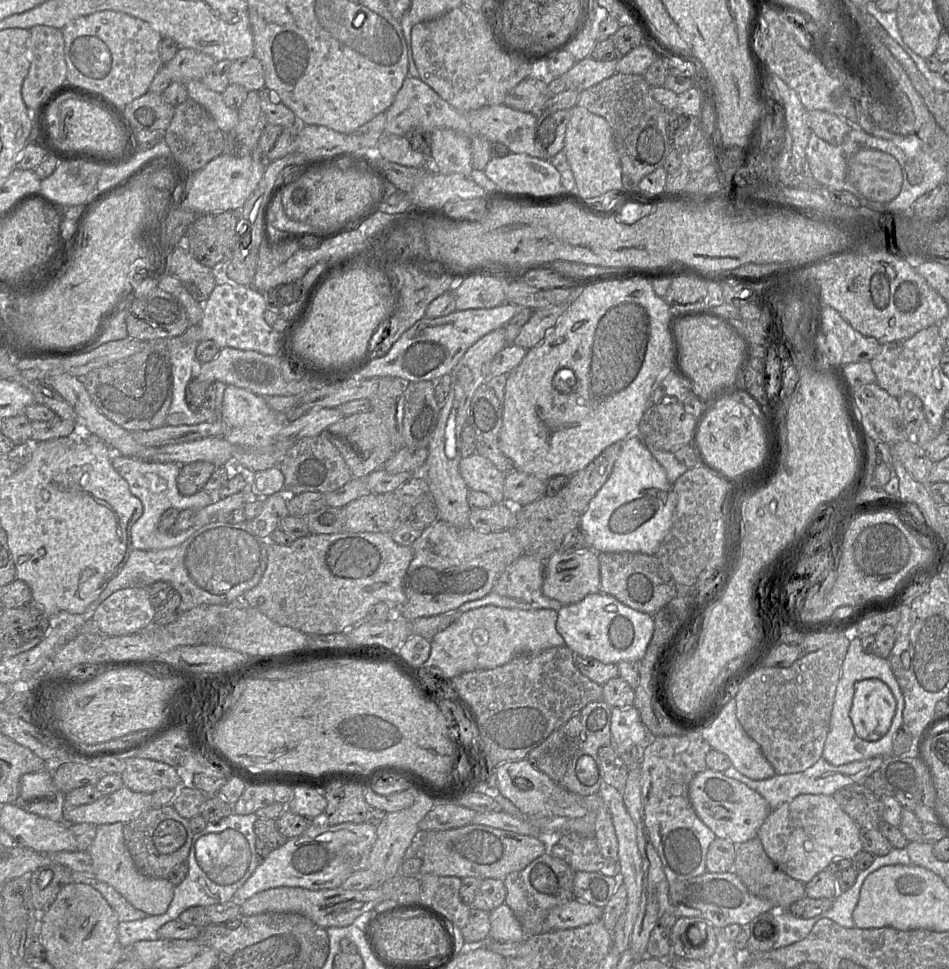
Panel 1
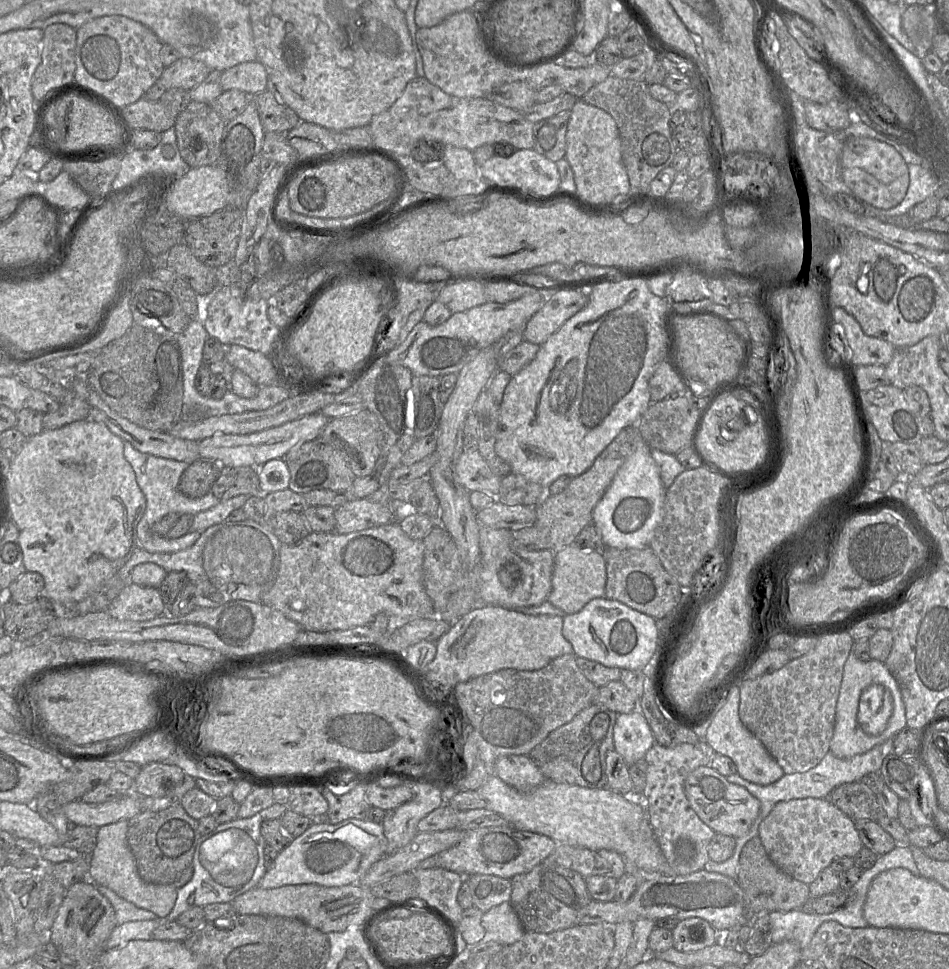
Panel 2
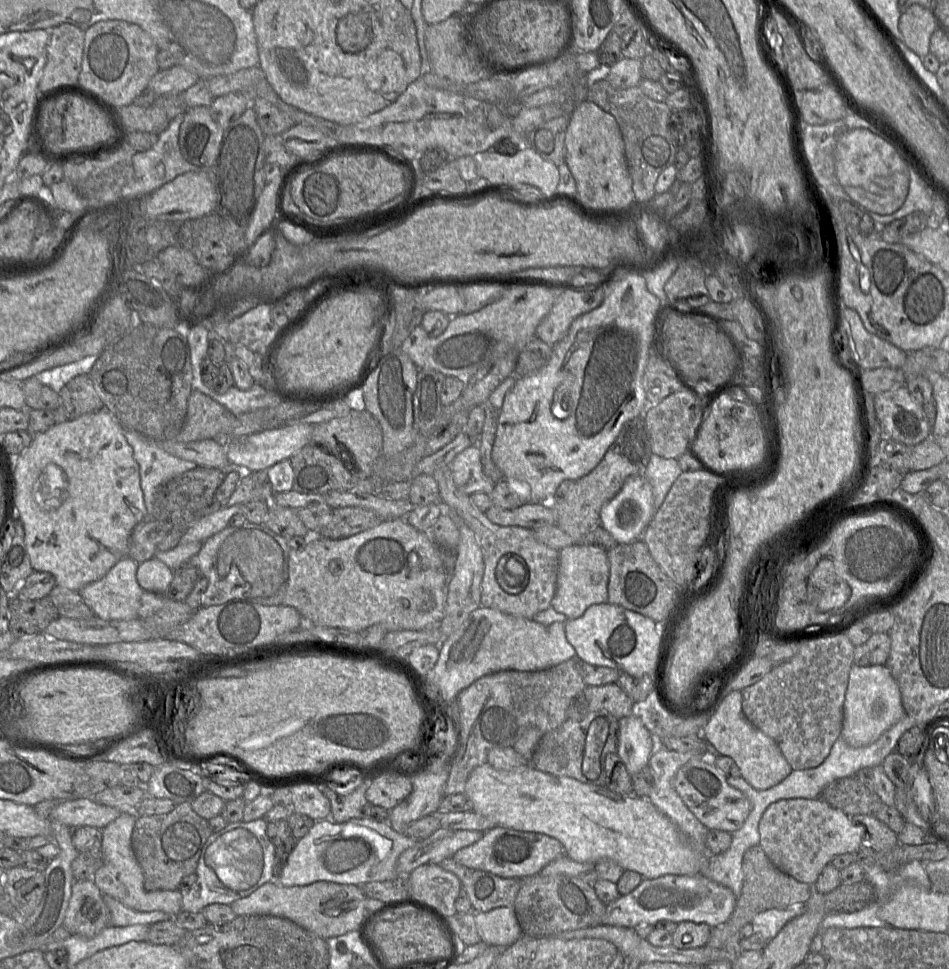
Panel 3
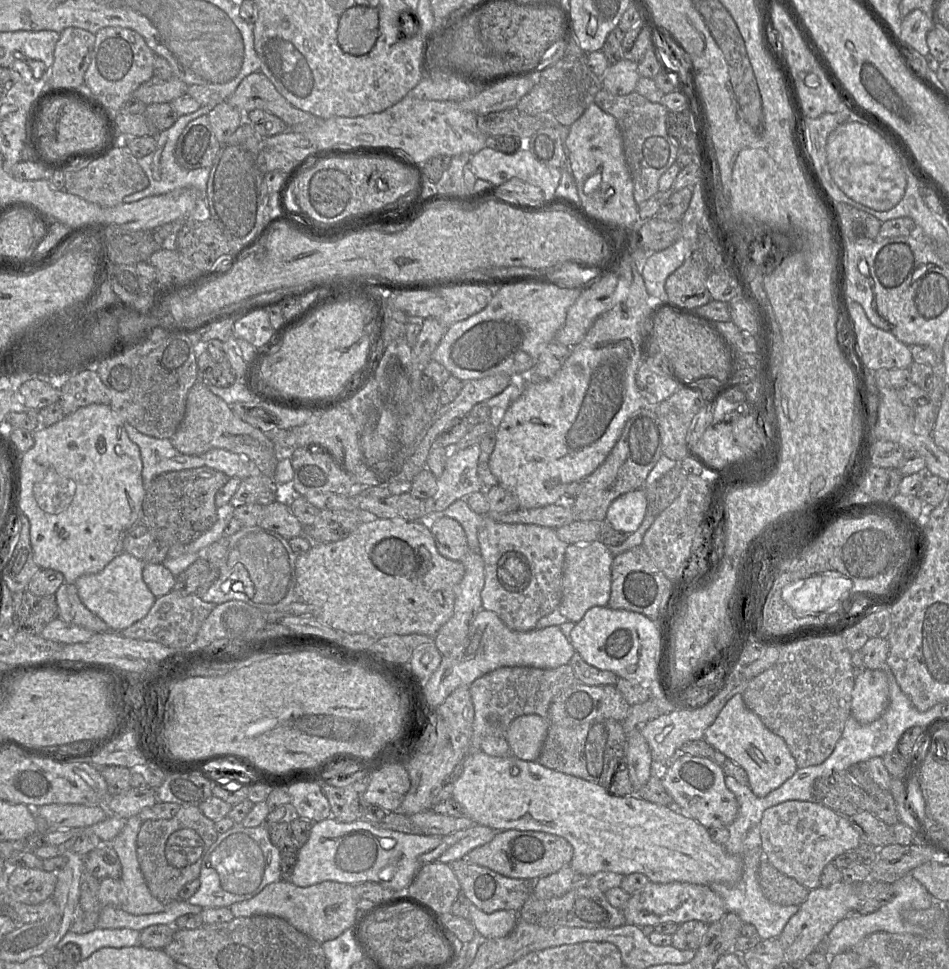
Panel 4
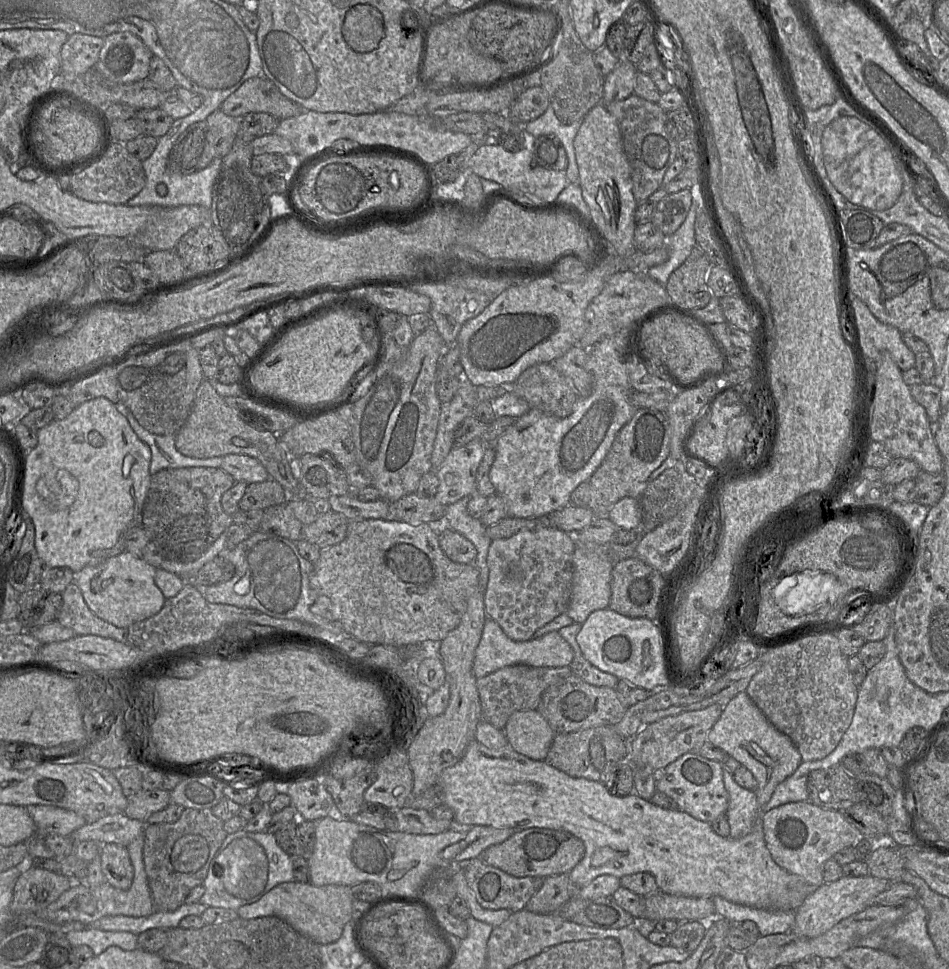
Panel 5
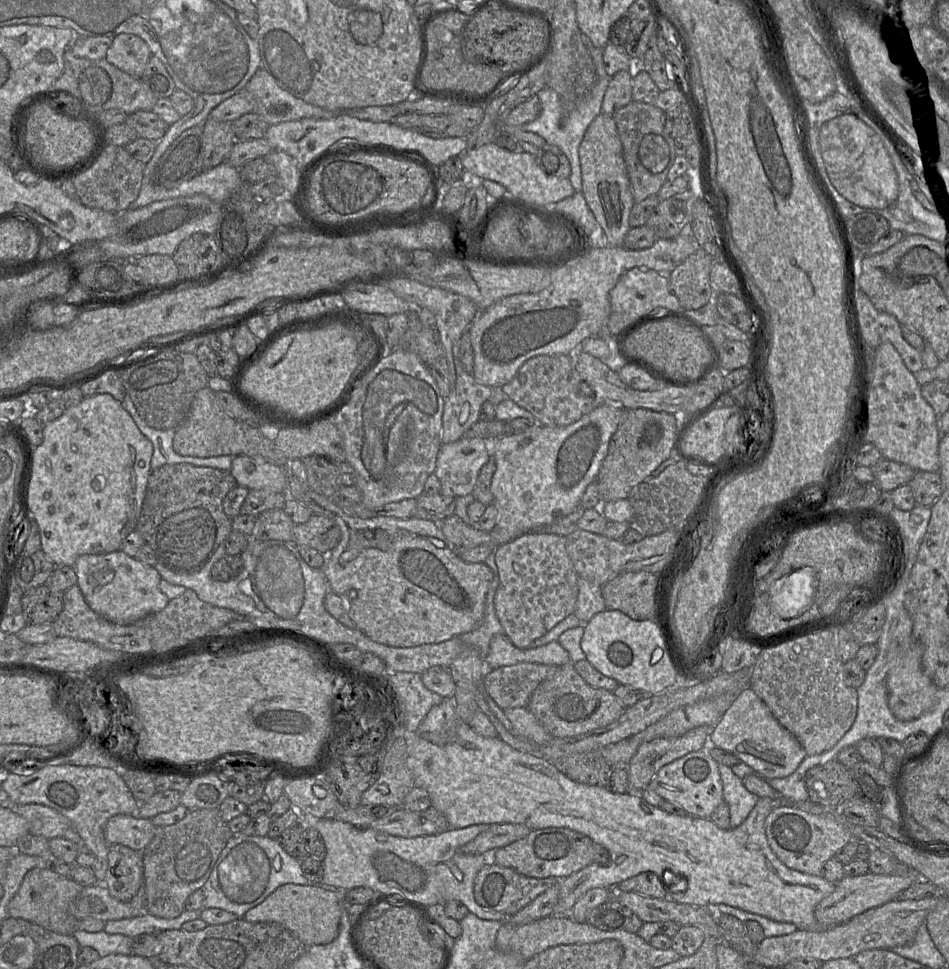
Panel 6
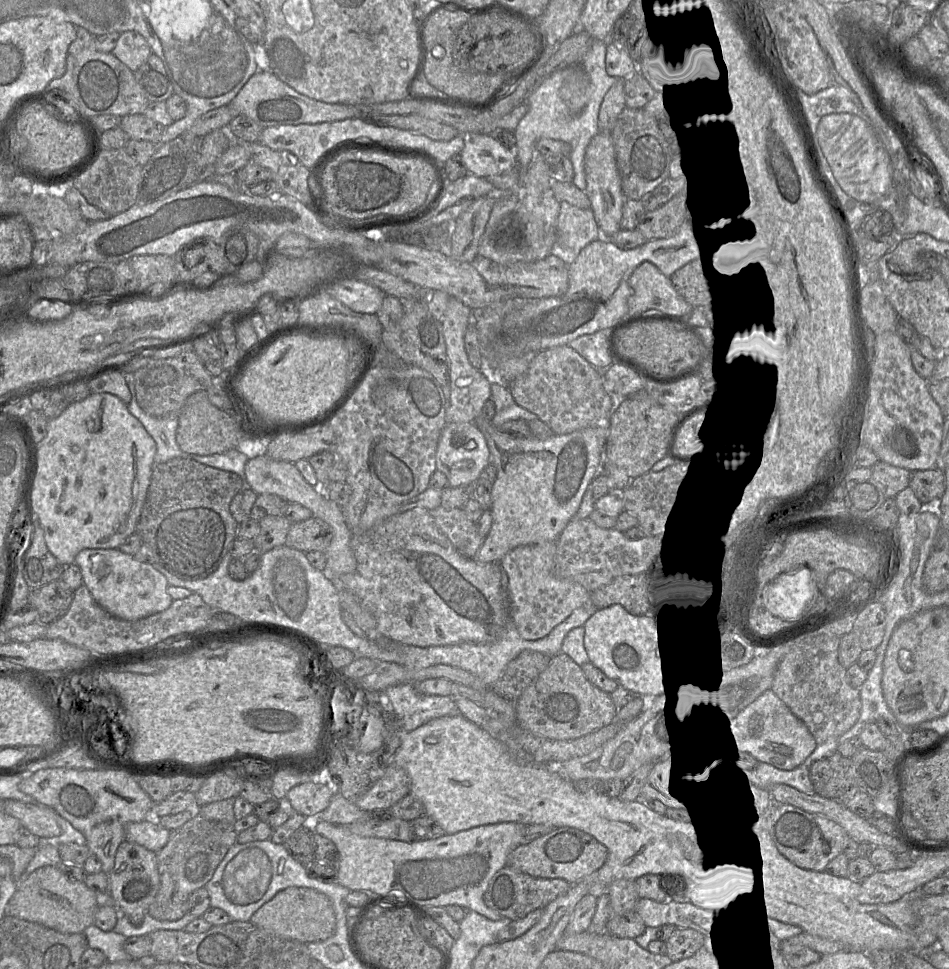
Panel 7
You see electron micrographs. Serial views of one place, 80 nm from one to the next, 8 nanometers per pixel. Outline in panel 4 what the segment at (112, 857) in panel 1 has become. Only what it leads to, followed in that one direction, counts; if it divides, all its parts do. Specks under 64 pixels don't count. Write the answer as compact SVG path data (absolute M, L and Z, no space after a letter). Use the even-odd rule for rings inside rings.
M138 815L128 818L121 832L111 841L111 845L119 857L122 873L117 879L104 878L100 880L98 899L102 907L111 905L133 915L144 915L162 912L169 905L160 902L151 894L140 869L136 840L141 825L142 820Z

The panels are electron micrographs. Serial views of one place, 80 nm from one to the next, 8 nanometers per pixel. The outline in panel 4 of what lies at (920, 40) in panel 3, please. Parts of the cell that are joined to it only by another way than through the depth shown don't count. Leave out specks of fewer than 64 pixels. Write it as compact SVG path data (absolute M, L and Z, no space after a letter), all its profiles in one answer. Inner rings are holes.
M915 9L902 18L898 33L910 48L926 56L929 54L926 37L931 29L928 14Z

